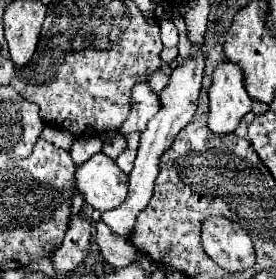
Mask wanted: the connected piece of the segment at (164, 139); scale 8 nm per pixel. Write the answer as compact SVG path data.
M202 44L202 46L192 46L188 58L182 60L178 66L174 66L168 86L158 94L158 98L160 98L160 112L148 122L146 130L144 130L142 136L140 136L138 156L136 156L134 170L132 170L130 182L128 182L128 184L130 184L130 186L128 186L128 196L126 196L126 200L124 200L118 208L114 208L114 210L102 214L102 220L110 226L110 230L112 230L114 234L130 236L130 230L134 230L134 216L138 216L138 212L142 212L142 210L148 206L148 202L150 202L150 198L152 198L154 178L156 178L156 174L158 174L158 162L160 162L162 152L170 148L170 144L174 142L176 134L190 122L190 118L192 118L194 112L196 112L198 94L200 94L200 88L202 88L204 58L206 58L204 44Z

